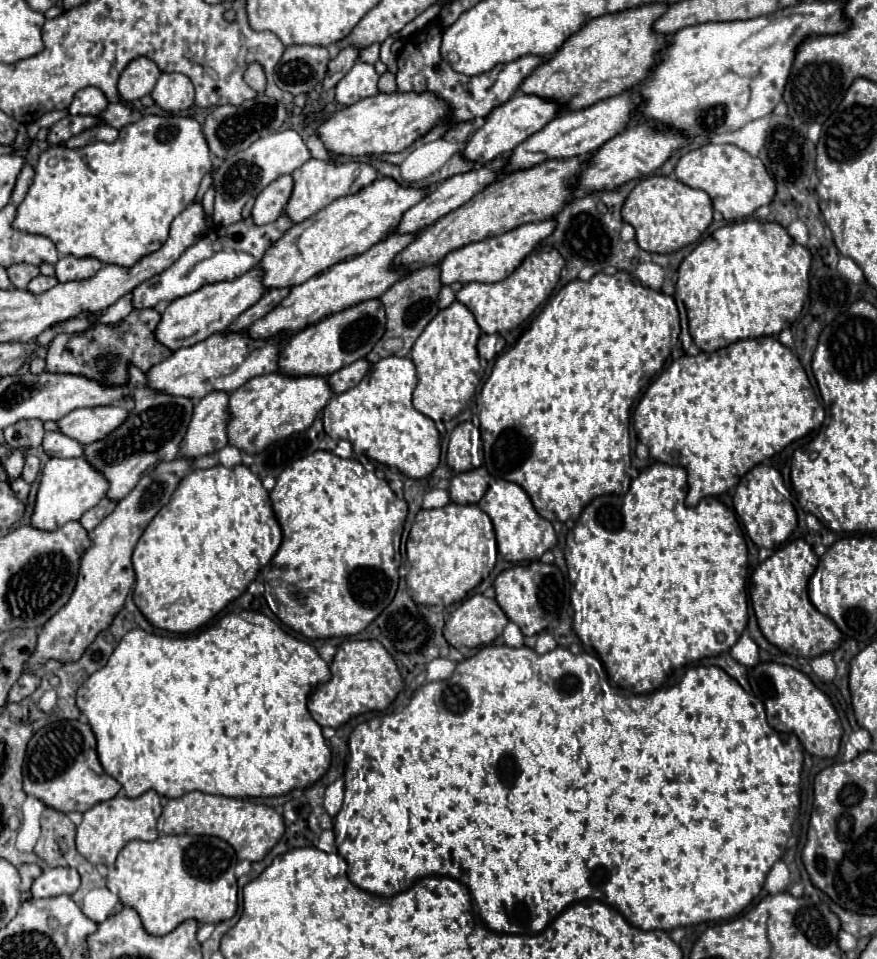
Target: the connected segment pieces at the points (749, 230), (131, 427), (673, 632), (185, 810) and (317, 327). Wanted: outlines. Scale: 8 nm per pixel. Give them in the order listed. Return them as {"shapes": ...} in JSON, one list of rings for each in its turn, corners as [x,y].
{"shapes":[[[[741,220],[741,222],[735,222],[735,224],[729,224],[729,226],[723,226],[719,230],[715,230],[713,234],[709,234],[679,266],[679,288],[675,284],[675,294],[685,302],[685,308],[687,308],[687,316],[689,316],[689,330],[691,330],[691,336],[693,336],[693,342],[697,344],[699,350],[703,352],[715,352],[719,348],[725,348],[737,340],[745,340],[745,338],[759,338],[759,336],[777,336],[783,328],[791,326],[793,320],[799,316],[799,312],[803,310],[803,304],[805,300],[809,298],[809,272],[811,267],[811,254],[807,248],[803,248],[801,244],[797,244],[789,234],[787,230],[781,226],[781,224],[775,224],[775,222],[761,222],[761,220]]],[[[131,366],[129,368],[129,388],[133,392],[135,408],[129,418],[107,438],[85,446],[85,458],[109,480],[107,498],[119,502],[137,484],[137,480],[153,470],[159,462],[175,460],[179,456],[179,444],[187,432],[187,424],[193,414],[193,400],[183,396],[169,396],[147,386],[147,376]]],[[[655,462],[641,470],[641,474],[631,482],[631,488],[625,496],[599,496],[593,500],[577,520],[577,526],[569,532],[566,539],[565,560],[569,568],[571,588],[571,606],[573,608],[572,628],[581,638],[583,644],[595,648],[599,660],[603,662],[607,676],[615,682],[617,688],[623,688],[631,694],[649,694],[655,692],[661,682],[677,668],[697,662],[707,656],[717,656],[719,652],[727,652],[743,634],[748,623],[748,592],[746,582],[749,569],[747,568],[747,544],[743,538],[743,530],[735,518],[735,514],[723,506],[715,498],[703,498],[703,502],[695,508],[685,506],[687,496],[687,472],[681,466],[669,466]]],[[[189,792],[181,798],[169,800],[163,808],[157,828],[163,834],[217,836],[233,846],[239,860],[249,860],[249,862],[263,860],[265,854],[279,842],[285,830],[281,814],[277,814],[269,806],[255,804],[255,802],[241,800],[241,798],[213,796],[213,794],[203,794],[203,792]]],[[[365,300],[355,306],[349,306],[341,312],[329,314],[317,324],[311,324],[303,330],[299,330],[283,348],[279,368],[287,374],[321,374],[331,376],[333,372],[341,370],[343,366],[349,366],[351,362],[365,358],[373,346],[381,340],[385,332],[385,308],[381,300]]]]}

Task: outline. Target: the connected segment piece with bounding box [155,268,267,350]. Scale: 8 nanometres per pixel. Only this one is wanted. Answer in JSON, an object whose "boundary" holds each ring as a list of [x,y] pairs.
{"boundary":[[[251,268],[249,272],[233,278],[233,280],[223,280],[215,284],[205,284],[199,290],[175,298],[167,310],[161,314],[161,324],[157,326],[157,340],[165,344],[171,350],[179,350],[183,346],[193,346],[205,338],[209,338],[215,332],[227,330],[227,326],[247,308],[251,308],[267,288],[263,286],[263,270],[261,268]]]}

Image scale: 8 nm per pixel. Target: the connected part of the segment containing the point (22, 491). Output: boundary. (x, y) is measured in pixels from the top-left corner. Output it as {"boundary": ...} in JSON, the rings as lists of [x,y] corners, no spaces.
{"boundary":[[[23,478],[13,480],[13,482],[11,482],[11,490],[15,492],[15,496],[17,496],[21,502],[25,502],[27,496],[29,496],[29,484],[27,484]]]}

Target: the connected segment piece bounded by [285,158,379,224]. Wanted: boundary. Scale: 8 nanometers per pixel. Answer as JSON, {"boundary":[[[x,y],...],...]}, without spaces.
{"boundary":[[[307,160],[301,168],[297,168],[293,172],[293,180],[295,180],[295,188],[293,194],[289,198],[289,204],[285,208],[285,214],[289,214],[289,218],[299,224],[303,220],[307,220],[309,216],[317,214],[319,210],[323,210],[327,204],[331,204],[333,200],[359,192],[363,186],[371,184],[377,180],[377,170],[365,162],[343,162],[343,164],[333,164],[333,162],[325,162],[325,160]]]}

